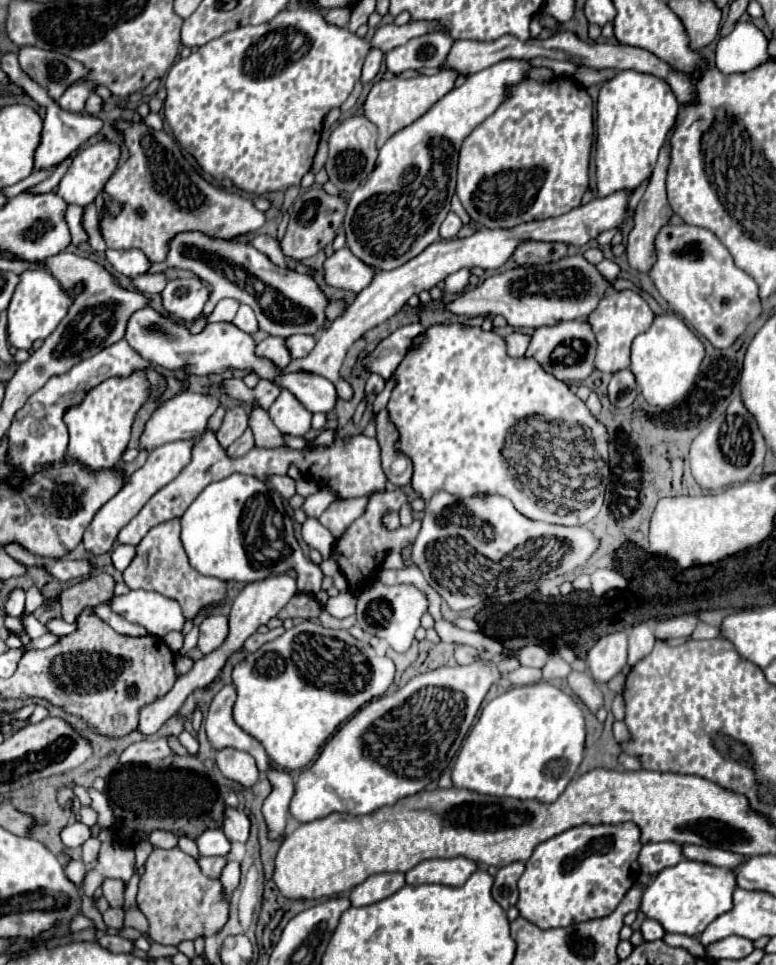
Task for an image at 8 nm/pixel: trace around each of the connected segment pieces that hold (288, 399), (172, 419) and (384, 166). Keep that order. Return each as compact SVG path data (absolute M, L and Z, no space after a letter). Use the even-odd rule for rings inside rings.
M288 389L280 391L280 397L272 403L268 415L282 433L302 437L310 431L312 413Z
M186 391L182 395L174 395L172 399L160 403L160 407L154 411L150 421L146 423L144 435L140 437L140 445L146 451L152 451L164 443L170 441L186 441L186 439L196 439L198 435L204 433L208 419L214 415L214 411L220 407L220 399L208 393L192 393Z
M504 59L492 67L486 67L484 71L470 75L464 85L454 87L426 115L422 115L418 121L398 131L384 143L378 155L380 167L376 167L376 171L350 195L344 217L346 241L356 257L382 271L396 269L438 239L438 229L446 213L450 211L450 199L456 193L456 165L462 141L472 133L478 123L482 123L500 107L500 103L506 99L506 89L522 83L530 69L530 61Z

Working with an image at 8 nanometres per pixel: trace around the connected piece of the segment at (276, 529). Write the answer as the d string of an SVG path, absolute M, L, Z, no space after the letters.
M234 473L210 483L180 517L180 525L180 539L190 565L202 575L220 581L252 583L270 575L296 571L302 593L314 595L320 591L324 573L302 555L290 519L284 515L282 497L256 477Z

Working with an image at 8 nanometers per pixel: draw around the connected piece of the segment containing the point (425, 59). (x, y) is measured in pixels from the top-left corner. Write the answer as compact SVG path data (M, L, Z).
M428 33L408 43L394 47L386 53L386 67L390 73L400 75L410 69L440 67L452 47L452 39L446 33Z

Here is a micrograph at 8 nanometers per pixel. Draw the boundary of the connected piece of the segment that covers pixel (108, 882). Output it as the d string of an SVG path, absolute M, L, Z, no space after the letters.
M104 879L102 883L104 897L108 899L110 907L122 907L124 903L124 883L118 879Z

